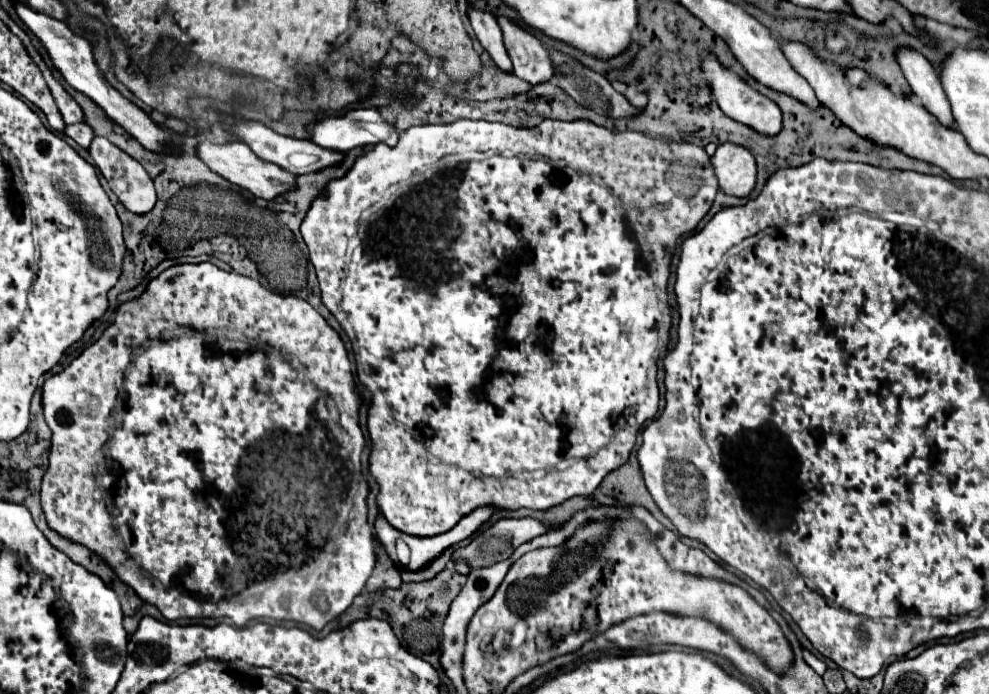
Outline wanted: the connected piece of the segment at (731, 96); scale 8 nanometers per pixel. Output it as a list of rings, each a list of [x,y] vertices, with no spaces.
[[[700,57],[700,67],[706,75],[706,79],[710,81],[712,85],[712,95],[718,103],[718,107],[734,121],[742,123],[742,125],[748,125],[750,129],[756,129],[760,131],[760,135],[764,137],[772,137],[776,133],[780,133],[780,127],[782,127],[782,111],[778,109],[778,105],[770,99],[766,99],[764,95],[756,93],[748,83],[744,83],[734,71],[728,71],[724,69],[716,57]]]

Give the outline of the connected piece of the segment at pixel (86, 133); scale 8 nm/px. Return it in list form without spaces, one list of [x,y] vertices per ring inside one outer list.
[[[84,123],[66,125],[66,127],[64,127],[64,135],[70,137],[70,139],[74,139],[74,141],[76,141],[80,147],[84,147],[84,149],[88,149],[90,143],[92,143],[92,139],[94,139],[92,129],[90,129],[88,125],[84,125]]]

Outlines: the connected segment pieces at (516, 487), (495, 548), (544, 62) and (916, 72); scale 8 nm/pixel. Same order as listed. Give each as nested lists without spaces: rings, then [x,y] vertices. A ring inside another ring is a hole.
[[[459,119],[459,120],[457,120],[457,121],[458,121],[458,133],[460,133],[460,131],[462,131],[462,135],[464,135],[464,139],[454,139],[454,141],[450,141],[450,143],[456,143],[456,147],[458,147],[458,153],[456,153],[456,155],[446,155],[446,157],[444,157],[444,161],[442,161],[442,155],[440,155],[440,159],[432,159],[432,157],[430,157],[430,155],[422,155],[422,143],[424,143],[424,141],[426,141],[426,143],[428,143],[428,145],[432,145],[432,141],[436,141],[436,145],[438,145],[438,141],[440,141],[440,145],[446,145],[446,147],[444,147],[444,149],[446,149],[446,153],[448,153],[448,129],[450,129],[450,131],[456,131],[456,123],[454,123],[454,125],[422,125],[422,127],[410,127],[410,129],[408,129],[408,131],[402,131],[402,133],[400,133],[400,141],[398,141],[398,143],[397,143],[397,144],[396,144],[396,146],[394,146],[394,147],[388,147],[388,145],[386,145],[386,144],[384,144],[384,143],[380,143],[380,144],[378,144],[378,145],[376,145],[376,147],[374,147],[374,149],[372,149],[372,151],[370,151],[370,153],[366,153],[366,155],[362,155],[362,157],[358,157],[358,159],[356,159],[356,163],[354,163],[354,167],[352,167],[352,169],[350,169],[350,171],[348,171],[348,173],[346,173],[346,177],[342,177],[342,179],[334,179],[334,181],[330,181],[330,183],[328,183],[328,189],[326,189],[326,197],[318,197],[318,199],[314,199],[314,203],[312,203],[312,207],[310,207],[310,211],[308,211],[308,215],[306,215],[306,219],[304,219],[304,223],[302,223],[302,229],[300,229],[300,231],[302,231],[302,237],[304,237],[304,241],[306,241],[306,247],[308,247],[308,253],[310,253],[310,261],[312,261],[312,265],[314,265],[314,269],[316,269],[316,275],[318,275],[318,283],[320,283],[320,291],[322,291],[322,303],[324,303],[324,305],[326,305],[326,307],[328,307],[328,311],[330,311],[330,313],[332,313],[332,315],[334,315],[334,317],[336,317],[336,319],[338,319],[338,321],[340,321],[340,325],[341,325],[341,327],[342,327],[342,329],[343,329],[343,331],[344,331],[344,332],[345,332],[345,333],[346,333],[346,335],[347,335],[347,336],[348,336],[348,338],[349,338],[349,339],[350,339],[350,340],[352,340],[352,343],[354,343],[354,357],[355,357],[355,358],[356,358],[356,369],[358,369],[358,373],[360,373],[360,383],[362,383],[362,385],[364,385],[364,387],[366,387],[366,389],[368,389],[368,391],[370,391],[370,393],[372,393],[372,395],[374,395],[374,399],[372,399],[372,405],[370,405],[370,411],[368,411],[368,431],[370,431],[370,441],[372,441],[372,455],[370,455],[370,473],[372,473],[372,477],[374,477],[374,479],[376,479],[376,481],[378,481],[378,485],[380,485],[380,493],[378,493],[378,505],[380,505],[380,509],[382,509],[382,513],[384,513],[384,517],[386,517],[386,521],[388,521],[388,523],[390,523],[390,525],[392,525],[392,527],[394,527],[394,529],[398,529],[398,531],[400,531],[400,533],[408,533],[408,535],[414,535],[414,537],[426,537],[426,535],[428,535],[428,537],[430,537],[430,535],[440,535],[440,533],[446,533],[446,531],[450,531],[450,529],[452,529],[452,527],[454,527],[454,525],[456,525],[456,523],[458,523],[458,521],[460,521],[460,519],[462,519],[462,517],[464,517],[464,515],[468,515],[468,513],[472,513],[472,511],[474,511],[474,509],[478,509],[478,507],[488,507],[488,505],[490,505],[490,507],[496,507],[496,509],[520,509],[520,507],[528,507],[528,509],[540,509],[540,511],[546,511],[546,509],[550,509],[550,507],[556,507],[556,505],[560,505],[560,503],[564,503],[564,501],[566,501],[566,499],[570,499],[570,497],[576,497],[576,495],[592,495],[592,493],[594,493],[594,489],[596,489],[596,487],[598,487],[598,485],[600,485],[600,481],[602,481],[602,479],[604,479],[604,477],[606,477],[606,475],[608,475],[608,473],[612,473],[612,471],[614,471],[614,469],[618,469],[618,467],[620,467],[620,465],[624,465],[624,463],[626,463],[626,461],[628,461],[628,455],[630,455],[630,451],[632,451],[632,447],[634,447],[634,443],[636,443],[636,435],[638,435],[638,431],[640,431],[640,427],[642,427],[642,425],[644,425],[644,423],[646,423],[646,421],[648,421],[648,419],[652,419],[652,417],[654,417],[654,415],[656,415],[656,411],[658,411],[658,401],[660,401],[660,393],[658,393],[658,381],[656,381],[656,371],[658,371],[658,367],[656,367],[656,363],[658,363],[658,359],[660,359],[660,353],[662,353],[662,351],[666,351],[666,347],[668,347],[668,339],[670,339],[670,325],[672,325],[672,317],[670,317],[670,311],[672,311],[672,309],[670,309],[670,305],[668,305],[668,301],[666,301],[666,297],[668,297],[668,295],[666,295],[666,281],[668,281],[668,269],[670,269],[670,257],[672,257],[672,253],[674,253],[674,249],[676,249],[676,241],[678,241],[678,239],[680,239],[680,237],[682,237],[682,235],[686,235],[686,233],[692,233],[692,231],[694,231],[694,229],[696,229],[696,225],[698,225],[698,223],[700,223],[700,221],[702,221],[702,219],[704,219],[704,215],[706,215],[706,213],[708,213],[708,209],[710,209],[710,205],[712,205],[712,201],[714,201],[714,197],[716,197],[716,193],[718,193],[718,181],[716,181],[716,177],[714,177],[714,173],[712,173],[712,167],[710,167],[710,165],[700,165],[700,161],[696,161],[696,157],[694,157],[694,153],[706,153],[706,151],[704,151],[704,149],[702,149],[702,147],[696,147],[696,145],[690,145],[690,143],[666,143],[666,141],[660,141],[660,139],[650,139],[650,137],[647,137],[647,136],[645,136],[645,135],[642,135],[642,133],[634,133],[634,131],[624,131],[624,133],[612,133],[612,131],[608,131],[608,129],[604,129],[604,127],[598,127],[598,125],[594,125],[594,123],[588,123],[588,121],[566,121],[566,123],[564,123],[564,121],[554,121],[554,119],[544,119],[544,121],[542,121],[542,123],[540,123],[540,125],[538,125],[538,127],[534,127],[534,129],[520,129],[520,131],[518,131],[518,129],[516,129],[516,127],[513,127],[513,126],[510,126],[510,125],[505,125],[505,124],[503,124],[503,123],[498,123],[498,122],[495,122],[495,123],[492,123],[492,122],[483,122],[483,121],[484,121],[484,120],[478,120],[478,121],[473,121],[473,120],[469,120],[469,119]],[[414,129],[440,129],[440,131],[436,131],[436,135],[434,135],[434,137],[432,137],[432,135],[430,135],[430,137],[420,137],[420,139],[418,139],[418,141],[420,141],[420,147],[416,147],[416,137],[414,137]],[[542,159],[548,159],[548,161],[562,161],[562,163],[564,163],[564,165],[568,165],[568,167],[566,167],[566,169],[554,169],[554,167],[552,167],[552,165],[550,165],[550,163],[546,163],[546,161],[542,161]],[[678,167],[696,167],[696,169],[698,169],[698,171],[696,171],[696,175],[692,175],[692,173],[684,173],[684,169],[680,169],[680,173],[676,173],[676,169],[678,169]],[[592,171],[598,171],[598,173],[600,173],[600,175],[598,175],[598,179],[596,179],[596,177],[594,177],[594,175],[590,175],[590,173],[592,173]]]
[[[532,517],[500,519],[498,523],[488,527],[484,533],[480,533],[468,547],[458,549],[452,561],[466,557],[472,569],[488,567],[508,559],[516,547],[520,547],[526,541],[532,541],[532,537],[538,537],[540,533],[548,533],[548,529],[554,529],[554,527],[548,527]]]
[[[498,17],[504,33],[504,45],[514,63],[514,73],[530,85],[540,85],[554,77],[552,59],[540,41],[524,27],[512,23],[506,17]]]
[[[902,47],[898,51],[898,61],[900,61],[902,73],[904,73],[908,85],[912,87],[912,93],[920,101],[920,105],[924,109],[928,109],[928,113],[932,113],[944,127],[954,129],[954,117],[950,111],[950,103],[940,85],[934,65],[924,55],[920,55],[918,51],[908,49],[908,47]]]

